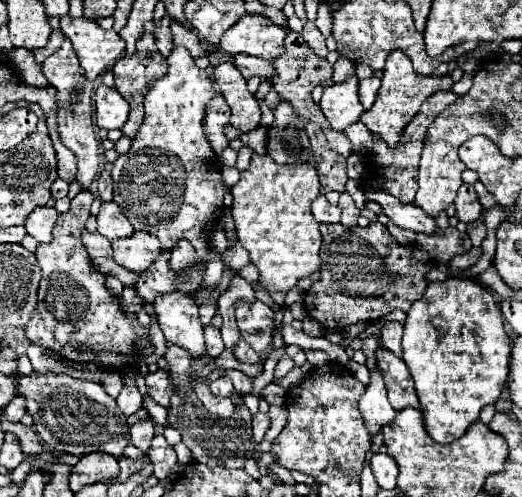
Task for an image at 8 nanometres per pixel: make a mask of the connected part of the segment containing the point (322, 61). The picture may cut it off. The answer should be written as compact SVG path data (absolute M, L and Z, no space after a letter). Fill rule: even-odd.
M290 31L288 37L286 37L286 41L284 41L284 55L274 57L270 63L274 65L276 75L270 77L268 81L272 83L272 87L276 89L276 93L280 95L280 99L282 99L284 103L292 105L292 107L300 113L300 117L304 117L306 121L312 121L312 123L320 125L320 129L324 131L324 135L326 135L326 139L328 139L328 143L330 143L330 147L332 147L336 153L348 157L348 155L352 153L350 141L346 139L344 133L338 133L338 131L334 131L334 129L330 127L330 123L326 121L324 113L320 111L320 107L318 107L318 105L312 101L312 97L310 97L312 89L318 87L318 85L322 85L322 79L330 79L330 77L332 77L332 65L326 61L326 57L316 55L314 49L304 43L304 39L300 37L300 33Z

